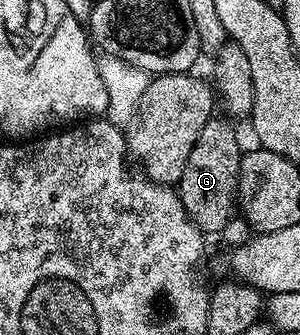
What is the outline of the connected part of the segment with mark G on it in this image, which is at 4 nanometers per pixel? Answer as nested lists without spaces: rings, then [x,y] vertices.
[[[211,118],[207,126],[199,130],[199,138],[195,138],[195,146],[191,146],[191,154],[187,157],[187,166],[183,167],[179,183],[183,210],[205,234],[220,234],[234,215],[237,174],[243,155],[243,147],[237,141],[237,132],[228,124],[230,121],[217,119]]]

